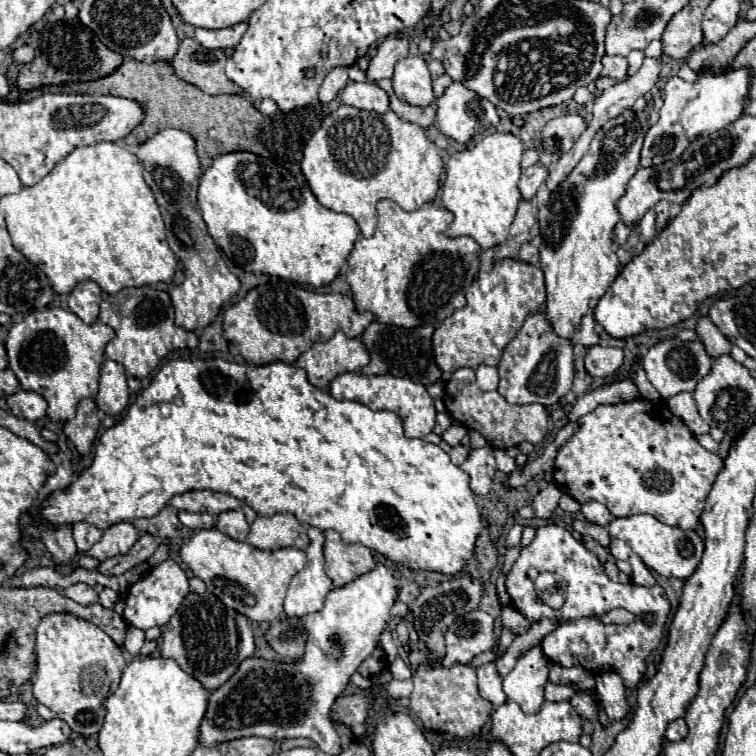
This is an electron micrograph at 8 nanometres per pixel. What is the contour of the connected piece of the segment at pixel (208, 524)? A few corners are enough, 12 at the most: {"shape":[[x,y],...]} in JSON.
{"shape":[[179,511],[189,529],[211,529],[217,519],[209,513]]}

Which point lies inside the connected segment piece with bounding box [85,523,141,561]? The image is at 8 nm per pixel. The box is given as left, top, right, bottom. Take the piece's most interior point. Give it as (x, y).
(117, 539)

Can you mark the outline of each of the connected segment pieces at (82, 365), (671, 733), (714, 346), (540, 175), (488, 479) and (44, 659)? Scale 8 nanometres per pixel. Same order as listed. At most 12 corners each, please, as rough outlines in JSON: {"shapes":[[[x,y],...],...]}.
{"shapes":[[[45,307],[7,335],[9,369],[51,421],[93,399],[115,331]],[[685,719],[673,721],[665,731],[669,741],[681,741],[687,735]],[[699,317],[695,333],[709,357],[731,351],[725,335]],[[533,165],[521,173],[519,193],[533,199],[547,179],[543,165]],[[471,449],[461,469],[475,495],[487,495],[497,471],[493,449]],[[69,613],[35,633],[35,699],[95,737],[127,665]]]}

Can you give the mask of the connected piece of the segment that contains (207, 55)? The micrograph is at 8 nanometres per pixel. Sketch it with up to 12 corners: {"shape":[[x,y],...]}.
{"shape":[[183,39],[171,65],[209,95],[243,93],[225,77],[223,49]]}

